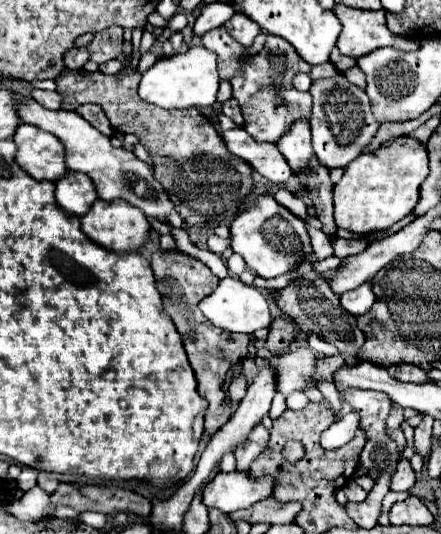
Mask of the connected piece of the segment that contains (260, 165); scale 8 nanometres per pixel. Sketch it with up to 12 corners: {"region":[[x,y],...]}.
{"region":[[243,127],[219,135],[233,155],[269,181],[289,179],[277,145],[253,141]]}

